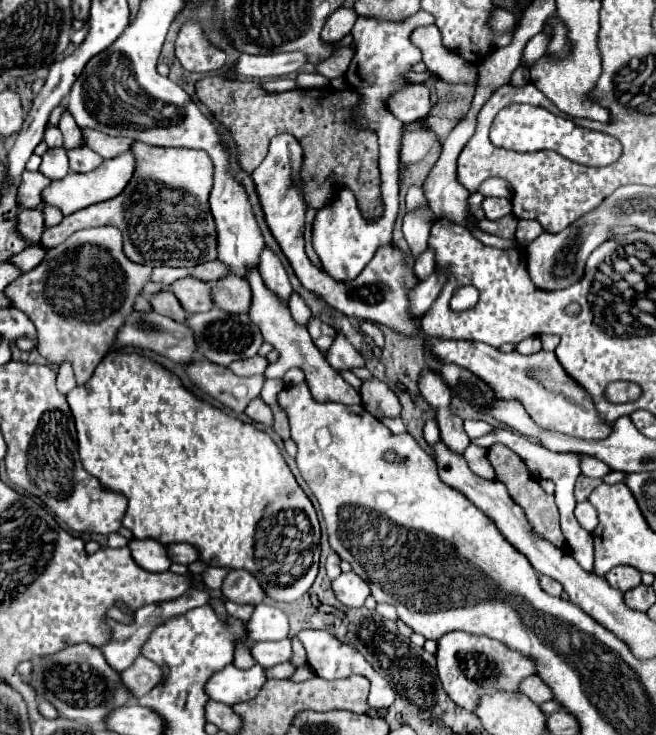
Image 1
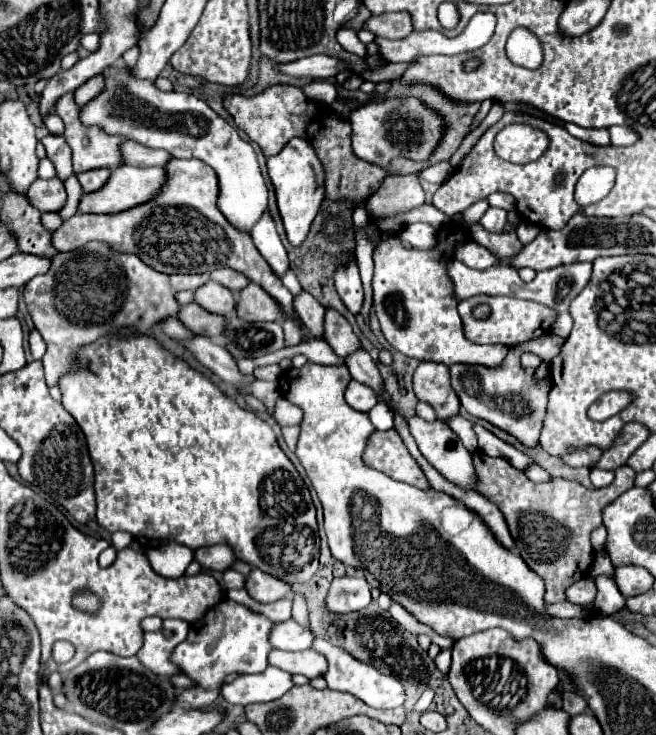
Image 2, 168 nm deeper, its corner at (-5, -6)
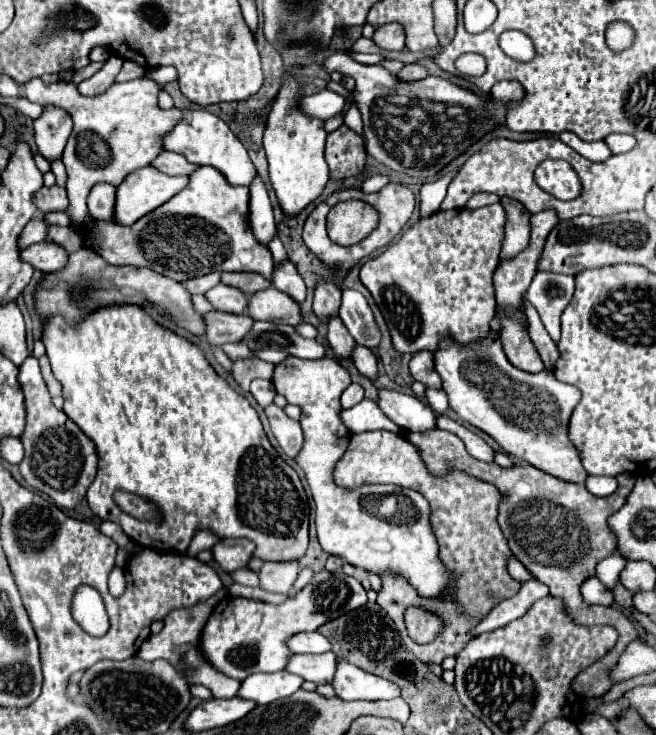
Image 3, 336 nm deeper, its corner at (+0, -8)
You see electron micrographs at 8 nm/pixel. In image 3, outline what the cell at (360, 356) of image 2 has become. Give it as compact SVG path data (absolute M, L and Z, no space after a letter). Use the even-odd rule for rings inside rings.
M331 319L327 327L329 327L327 341L329 341L329 347L333 349L335 357L351 359L353 349L357 347L357 343L355 343L355 339L351 339L349 331L343 327L343 321L341 319Z

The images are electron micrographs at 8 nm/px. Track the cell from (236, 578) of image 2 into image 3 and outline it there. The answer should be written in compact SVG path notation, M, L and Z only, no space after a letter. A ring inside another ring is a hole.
M239 569L235 573L231 573L231 579L235 583L241 583L241 585L247 585L247 587L255 587L259 583L257 579L257 573L255 571L249 571L249 569Z

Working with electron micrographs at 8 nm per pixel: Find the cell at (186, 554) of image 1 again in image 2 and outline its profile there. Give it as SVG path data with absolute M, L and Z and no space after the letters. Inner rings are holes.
M212 545L196 549L196 561L210 571L226 571L236 561L234 549L230 545Z

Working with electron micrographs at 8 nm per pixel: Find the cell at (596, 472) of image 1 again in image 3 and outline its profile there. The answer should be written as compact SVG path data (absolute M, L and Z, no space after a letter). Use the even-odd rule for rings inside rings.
M589 475L585 479L585 487L587 491L591 491L595 497L607 497L617 489L617 481L615 477L599 477L599 475Z

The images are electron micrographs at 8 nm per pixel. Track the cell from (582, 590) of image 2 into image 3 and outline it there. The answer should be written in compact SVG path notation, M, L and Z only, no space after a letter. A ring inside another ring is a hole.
M595 577L587 579L581 587L581 595L587 603L597 603L597 605L613 605L613 593L603 587L603 583Z

